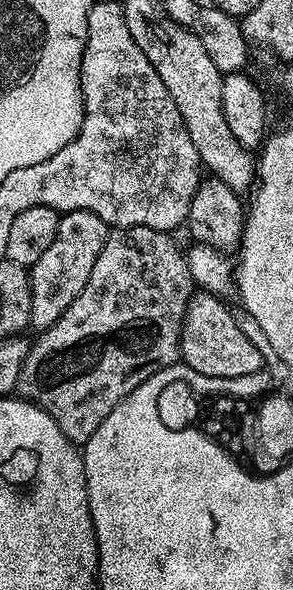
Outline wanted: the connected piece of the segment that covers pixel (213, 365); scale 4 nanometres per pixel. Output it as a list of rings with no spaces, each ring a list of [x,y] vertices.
[[[198,292],[186,306],[186,319],[182,322],[181,361],[191,372],[213,378],[235,378],[252,376],[252,372],[263,369],[262,353],[244,332],[240,332],[237,317],[222,303],[217,294]]]

